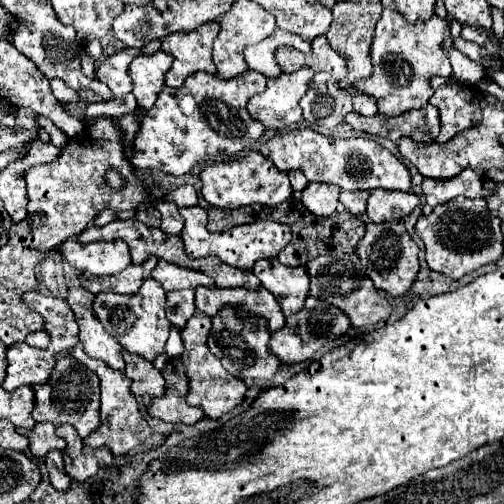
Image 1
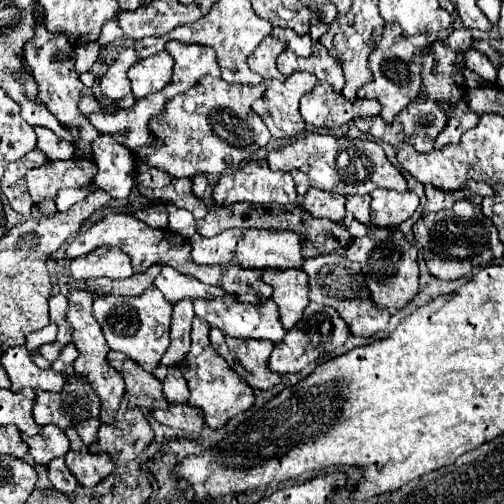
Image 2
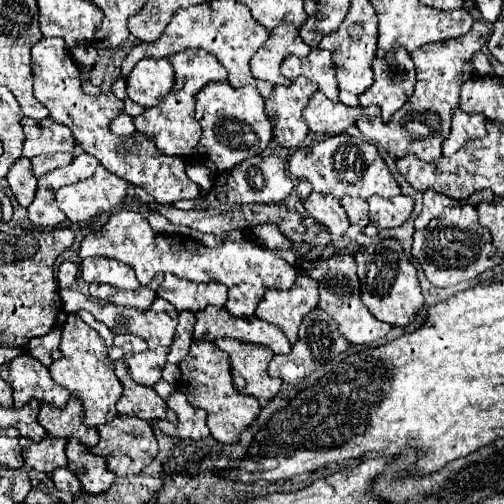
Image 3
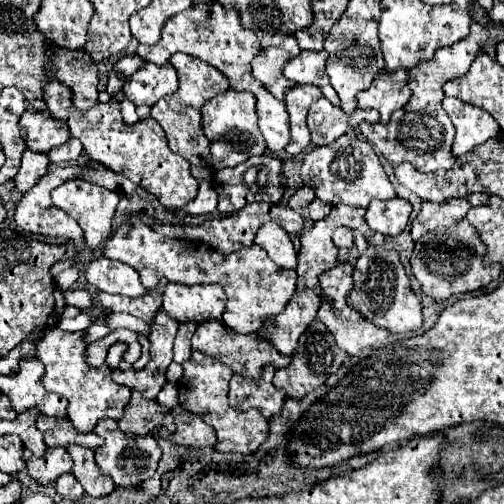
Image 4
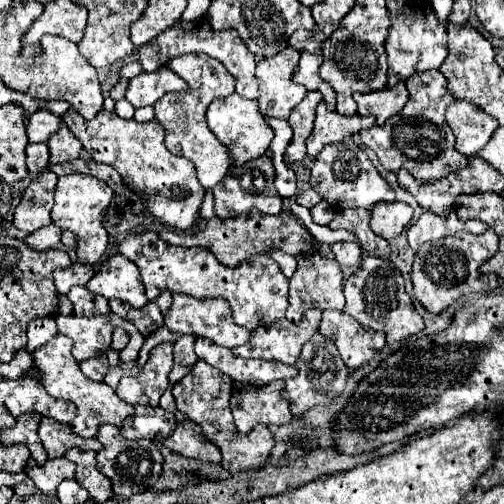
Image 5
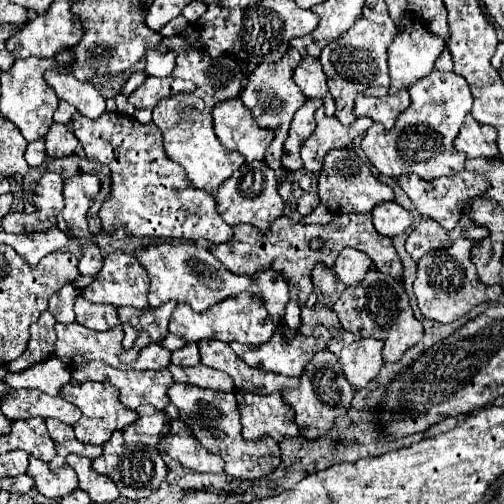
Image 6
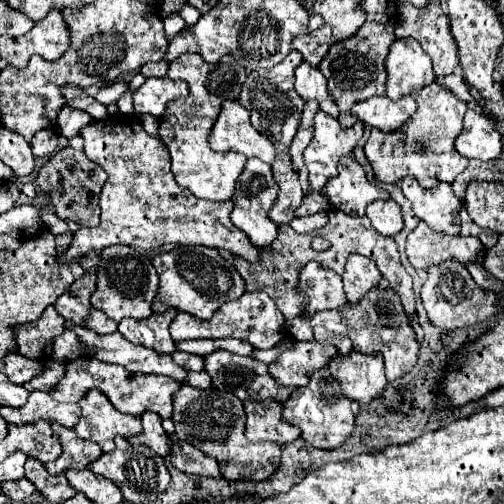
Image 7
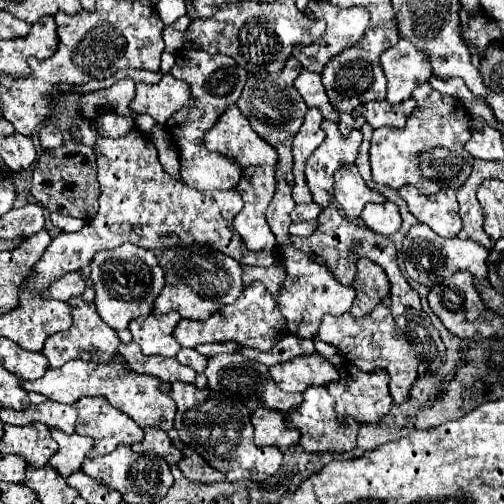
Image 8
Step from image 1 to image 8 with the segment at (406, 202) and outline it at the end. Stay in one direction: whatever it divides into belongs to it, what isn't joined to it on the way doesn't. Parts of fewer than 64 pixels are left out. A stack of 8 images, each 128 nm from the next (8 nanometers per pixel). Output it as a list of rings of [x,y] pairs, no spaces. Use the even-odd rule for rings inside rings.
[[[388,200],[382,202],[382,204],[368,204],[362,210],[360,218],[370,230],[374,230],[374,232],[378,232],[382,236],[392,236],[402,226],[398,206],[394,202],[388,202]]]

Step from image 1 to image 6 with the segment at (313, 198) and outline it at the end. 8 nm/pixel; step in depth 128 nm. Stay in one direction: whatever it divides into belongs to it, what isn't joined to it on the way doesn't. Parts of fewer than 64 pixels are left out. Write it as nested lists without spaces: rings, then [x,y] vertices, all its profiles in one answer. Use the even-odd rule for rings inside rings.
[[[320,204],[308,216],[300,218],[300,222],[304,222],[304,224],[328,224],[328,220],[332,220],[332,212],[328,212],[328,208],[324,204]],[[344,248],[334,264],[334,272],[346,286],[358,284],[360,276],[366,276],[370,268],[372,268],[372,260],[356,248]]]

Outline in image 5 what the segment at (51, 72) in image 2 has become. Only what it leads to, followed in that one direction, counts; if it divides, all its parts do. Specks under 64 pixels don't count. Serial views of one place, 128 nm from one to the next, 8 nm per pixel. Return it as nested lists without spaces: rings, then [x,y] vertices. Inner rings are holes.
[[[70,108],[62,116],[62,120],[96,162],[110,164],[118,170],[126,186],[138,192],[140,198],[144,198],[144,202],[148,204],[148,212],[162,224],[174,226],[184,232],[198,222],[204,188],[196,178],[194,164],[184,156],[168,152],[168,148],[164,146],[164,128],[158,120],[140,124],[136,120],[122,120],[116,112],[108,112],[104,108],[92,120],[84,120],[80,114],[76,114],[76,110]]]

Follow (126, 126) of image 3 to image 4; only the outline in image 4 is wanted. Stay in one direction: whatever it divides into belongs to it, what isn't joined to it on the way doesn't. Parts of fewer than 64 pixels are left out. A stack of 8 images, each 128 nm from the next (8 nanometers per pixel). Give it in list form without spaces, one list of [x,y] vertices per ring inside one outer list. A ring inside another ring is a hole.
[[[122,100],[120,106],[122,106],[122,118],[124,118],[126,124],[134,124],[134,122],[140,120],[138,114],[136,114],[136,106],[130,100]]]

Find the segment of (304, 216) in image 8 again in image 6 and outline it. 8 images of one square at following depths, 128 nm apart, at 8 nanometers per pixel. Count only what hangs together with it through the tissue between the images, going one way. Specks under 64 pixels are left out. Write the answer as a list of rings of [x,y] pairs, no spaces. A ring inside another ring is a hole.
[[[304,192],[304,194],[300,196],[300,200],[298,200],[298,212],[300,212],[302,216],[308,216],[318,204],[320,204],[320,198],[318,198],[316,192]]]

